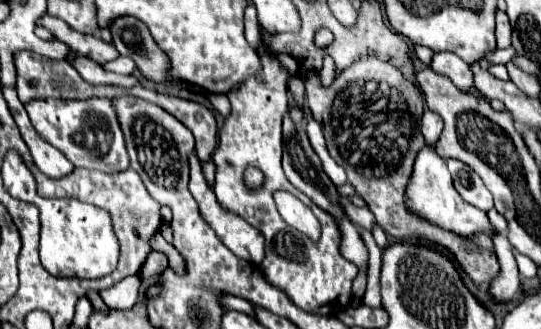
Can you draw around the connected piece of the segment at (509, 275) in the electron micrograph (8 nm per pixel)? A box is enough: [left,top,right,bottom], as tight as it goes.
[489,231,519,303]

